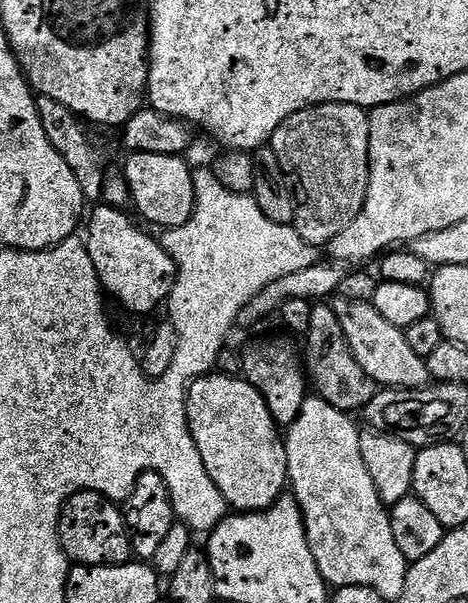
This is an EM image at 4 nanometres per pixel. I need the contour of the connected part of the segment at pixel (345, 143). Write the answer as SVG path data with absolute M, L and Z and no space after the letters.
M321 103L315 107L304 109L300 113L292 113L292 117L288 117L288 121L284 121L284 125L280 125L280 129L276 129L276 133L270 138L268 145L276 153L276 161L280 161L280 169L284 169L286 178L290 181L290 189L294 192L293 227L298 230L300 237L304 237L304 241L311 247L325 248L332 241L332 237L344 233L344 229L348 229L348 225L352 225L352 221L356 221L360 209L364 209L364 201L368 193L368 181L370 180L370 116L367 108L348 105L347 103Z

